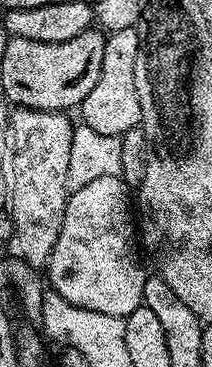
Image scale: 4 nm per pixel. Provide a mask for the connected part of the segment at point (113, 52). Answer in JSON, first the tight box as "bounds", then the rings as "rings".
{"bounds":[80,26,142,137],"rings":[[[137,26],[111,31],[106,35],[104,66],[100,69],[100,77],[92,88],[92,93],[84,97],[80,108],[81,122],[88,129],[121,137],[128,129],[141,124],[140,97],[136,97],[136,57],[141,44],[142,36]]]}

